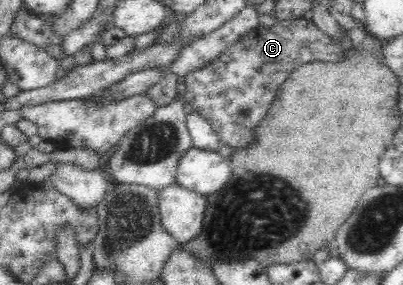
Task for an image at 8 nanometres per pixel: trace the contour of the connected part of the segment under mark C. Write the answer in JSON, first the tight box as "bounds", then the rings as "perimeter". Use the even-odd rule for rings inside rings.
{"bounds":[180,17,352,150],"perimeter":[[[302,17],[288,19],[271,27],[258,25],[250,30],[247,35],[241,36],[234,44],[226,48],[216,60],[188,73],[181,80],[186,89],[180,98],[187,108],[208,120],[216,135],[220,137],[220,143],[228,144],[236,150],[246,148],[250,142],[254,141],[253,129],[264,119],[280,86],[295,68],[314,61],[338,62],[340,61],[340,54],[346,48],[351,48],[350,46],[352,44],[349,36],[344,37],[341,41],[332,41],[332,37],[324,35],[311,20],[307,21]]]}

